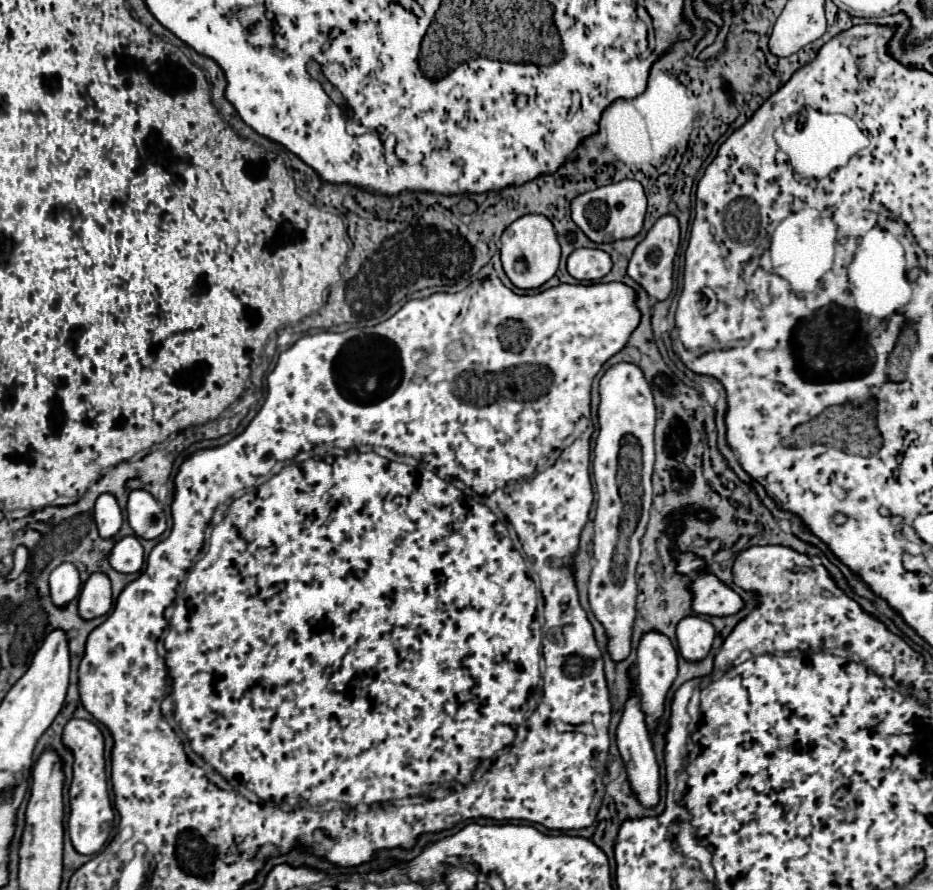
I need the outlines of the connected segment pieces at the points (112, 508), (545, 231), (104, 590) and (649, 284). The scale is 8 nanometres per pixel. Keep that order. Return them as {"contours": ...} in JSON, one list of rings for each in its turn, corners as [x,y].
{"contours":[[[[102,494],[96,500],[94,522],[98,526],[98,534],[102,538],[114,538],[122,526],[122,512],[112,494]]],[[[526,214],[514,220],[514,224],[510,224],[502,232],[500,252],[502,252],[504,272],[518,288],[542,286],[546,280],[550,280],[556,274],[560,262],[560,244],[554,226],[550,224],[550,220],[546,220],[546,216],[538,216],[538,214]]],[[[92,574],[82,586],[78,598],[78,614],[82,620],[92,620],[96,616],[104,616],[112,606],[112,590],[106,574]]],[[[664,214],[656,220],[656,224],[646,234],[646,238],[634,248],[634,254],[630,258],[628,276],[658,300],[666,300],[668,294],[672,292],[672,270],[674,270],[674,256],[678,252],[678,244],[680,244],[678,218],[672,214]]]]}

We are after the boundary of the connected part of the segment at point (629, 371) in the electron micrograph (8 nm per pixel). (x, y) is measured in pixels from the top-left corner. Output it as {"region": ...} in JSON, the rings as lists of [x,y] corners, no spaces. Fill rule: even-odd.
{"region":[[[616,364],[600,380],[600,432],[594,446],[594,480],[598,488],[596,520],[594,520],[594,558],[596,564],[590,576],[590,608],[596,620],[604,626],[608,636],[608,652],[614,662],[622,662],[630,656],[632,624],[636,618],[636,564],[640,558],[640,538],[648,524],[648,512],[652,504],[652,466],[654,466],[654,422],[656,408],[650,386],[636,364]]]}

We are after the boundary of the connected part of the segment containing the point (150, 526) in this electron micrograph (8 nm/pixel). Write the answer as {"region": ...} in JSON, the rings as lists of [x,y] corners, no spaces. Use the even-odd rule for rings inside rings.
{"region":[[[134,490],[128,498],[128,522],[136,536],[158,538],[166,530],[166,516],[158,500],[146,490]]]}

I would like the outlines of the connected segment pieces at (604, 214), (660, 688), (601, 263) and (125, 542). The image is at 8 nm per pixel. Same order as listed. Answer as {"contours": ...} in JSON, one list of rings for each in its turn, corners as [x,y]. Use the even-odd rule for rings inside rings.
{"contours":[[[[622,180],[616,184],[608,184],[608,186],[578,194],[570,202],[570,210],[576,226],[582,228],[582,232],[590,240],[598,244],[624,240],[624,238],[636,236],[642,230],[642,222],[646,214],[646,194],[638,180]]],[[[648,632],[642,636],[640,646],[638,646],[638,658],[636,658],[636,668],[638,668],[638,692],[640,692],[640,708],[644,712],[644,720],[648,726],[648,732],[654,734],[658,720],[664,714],[664,700],[666,694],[678,674],[678,654],[670,640],[658,632]]],[[[578,248],[568,256],[568,272],[576,280],[600,280],[610,268],[610,254],[598,248]]],[[[126,536],[126,538],[118,540],[112,548],[110,564],[114,570],[124,572],[124,574],[138,572],[144,564],[144,550],[142,550],[142,544],[138,542],[138,538]]]]}

